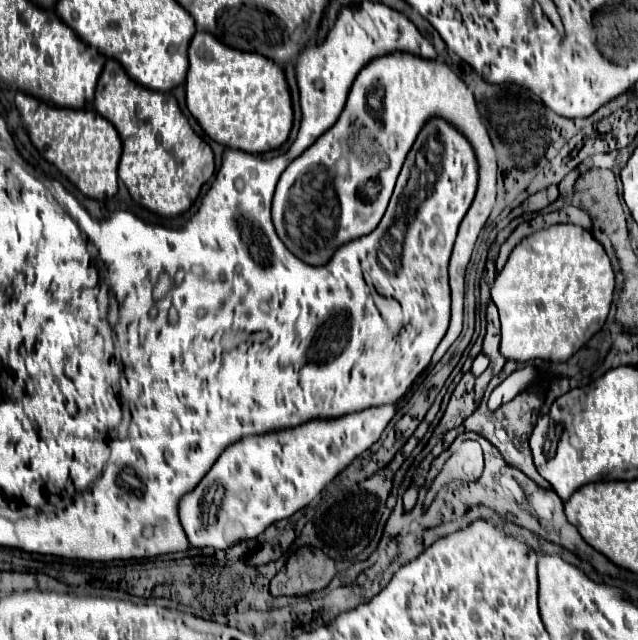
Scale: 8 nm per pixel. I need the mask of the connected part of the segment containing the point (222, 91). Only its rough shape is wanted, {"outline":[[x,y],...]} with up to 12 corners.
{"outline":[[197,31],[185,95],[213,141],[289,139],[281,67]]}

